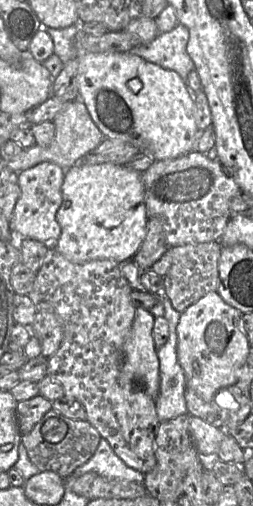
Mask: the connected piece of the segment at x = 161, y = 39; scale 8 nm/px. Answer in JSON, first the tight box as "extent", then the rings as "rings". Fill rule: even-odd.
{"extent":[130,24,195,94],"rings":[[[178,24],[173,30],[171,30],[170,32],[165,32],[165,33],[161,33],[159,34],[153,41],[151,41],[148,44],[141,44],[136,46],[135,48],[133,48],[130,53],[131,54],[135,54],[136,56],[139,56],[141,58],[143,58],[144,60],[150,62],[150,63],[154,63],[156,65],[161,66],[162,68],[171,70],[171,71],[175,71],[177,72],[181,78],[183,79],[183,81],[185,82],[185,84],[188,86],[188,90],[189,93],[192,94],[194,93],[193,90],[191,90],[190,86],[188,85],[188,74],[195,69],[195,65],[193,60],[191,59],[191,57],[189,56],[189,54],[187,53],[187,44],[189,41],[189,30],[186,26],[182,25],[182,24]]]}

